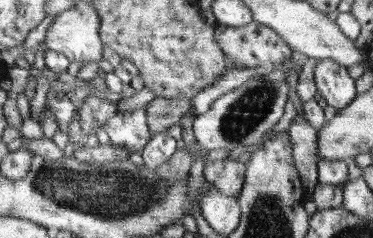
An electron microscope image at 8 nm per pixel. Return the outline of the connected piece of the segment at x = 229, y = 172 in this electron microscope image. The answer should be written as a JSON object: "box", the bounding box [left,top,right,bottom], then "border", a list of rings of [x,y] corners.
{"box":[203,158,246,197],"border":[[[227,158],[215,162],[205,161],[203,173],[205,179],[225,195],[239,197],[246,180],[246,164],[241,165]]]}

